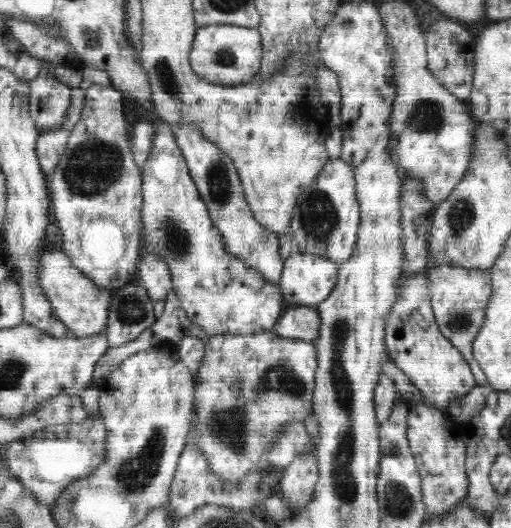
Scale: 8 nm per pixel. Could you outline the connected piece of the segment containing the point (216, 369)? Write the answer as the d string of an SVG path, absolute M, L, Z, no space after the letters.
M272 331L261 332L259 334L213 334L209 335L209 340L205 342L205 358L199 366L199 384L195 384L194 393L194 418L189 428L188 437L192 438L192 442L207 457L207 465L209 471L215 475L219 475L223 481L227 483L238 483L244 476L256 471L257 469L273 468L267 463L267 454L273 448L275 440L280 435L282 428L291 422L305 422L312 413L312 402L315 389L315 370L317 370L317 349L313 341L305 341L303 339L289 339L275 335Z

